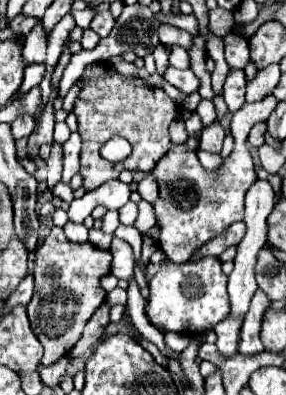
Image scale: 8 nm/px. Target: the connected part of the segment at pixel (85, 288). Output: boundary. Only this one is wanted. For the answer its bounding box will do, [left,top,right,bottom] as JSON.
[27,227,111,365]

